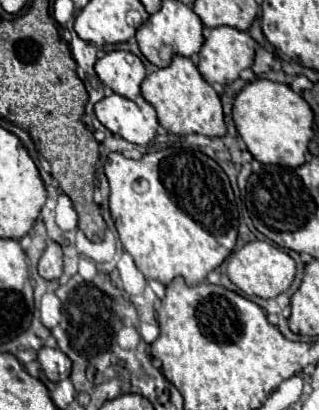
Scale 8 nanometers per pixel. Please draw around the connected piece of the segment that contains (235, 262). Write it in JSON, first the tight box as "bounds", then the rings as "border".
{"bounds":[227,240,297,298],"border":[[[253,240],[245,244],[243,248],[231,252],[231,256],[227,258],[227,276],[237,288],[241,288],[249,296],[259,296],[259,298],[279,296],[291,286],[291,282],[295,280],[295,272],[297,272],[297,264],[287,252],[283,252],[275,244],[261,240]]]}

